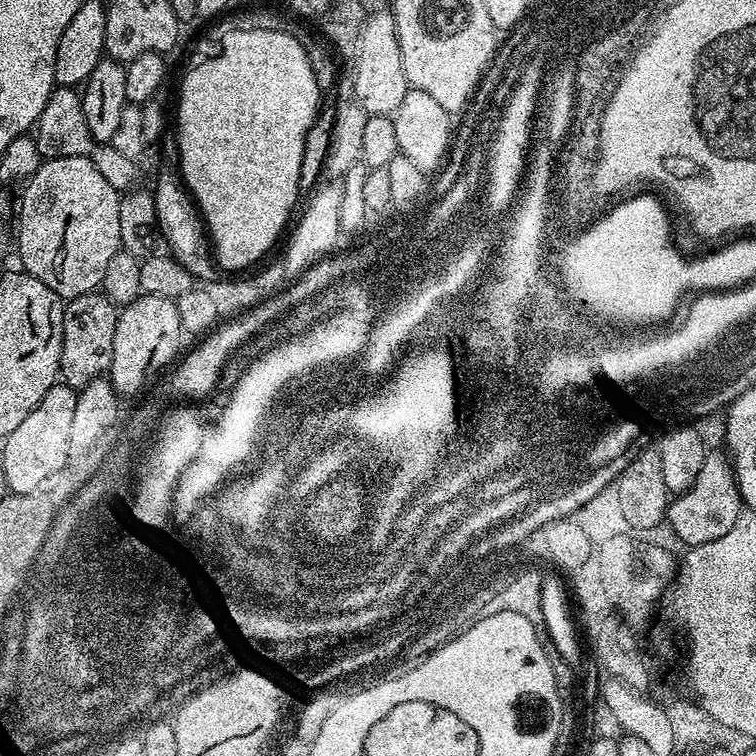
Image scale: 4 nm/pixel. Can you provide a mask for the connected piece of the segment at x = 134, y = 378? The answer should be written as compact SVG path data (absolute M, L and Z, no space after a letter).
M142 294L134 302L123 305L116 318L110 369L110 379L117 393L124 398L139 397L181 355L180 336L180 315L173 297Z

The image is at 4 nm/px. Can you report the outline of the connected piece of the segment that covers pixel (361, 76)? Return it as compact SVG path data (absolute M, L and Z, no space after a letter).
M376 10L365 19L360 49L354 57L354 64L354 99L373 116L392 116L404 95L408 93L410 85L406 78L406 70L402 66L402 50L391 11Z

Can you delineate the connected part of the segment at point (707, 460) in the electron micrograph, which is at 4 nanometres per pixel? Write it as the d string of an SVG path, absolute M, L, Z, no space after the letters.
M709 451L702 462L702 470L698 470L698 478L694 478L686 491L679 493L669 503L667 527L672 527L673 534L684 546L702 546L722 538L722 534L728 533L740 517L742 501L736 472L732 469L731 459L721 452Z

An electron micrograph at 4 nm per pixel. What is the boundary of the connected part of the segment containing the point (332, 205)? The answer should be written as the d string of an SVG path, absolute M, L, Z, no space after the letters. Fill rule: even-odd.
M336 186L319 187L310 197L312 197L300 220L296 226L291 229L291 236L283 249L281 255L268 267L261 267L254 276L246 274L233 278L217 278L215 280L201 281L192 286L192 291L203 292L215 305L215 314L220 320L227 320L233 316L241 314L243 311L261 303L264 299L273 294L277 294L279 290L294 282L297 276L307 268L311 268L314 263L320 259L325 259L329 254L333 253L338 247L338 240L342 237L342 229L340 227L341 218L341 194L343 187ZM292 256L296 256L296 260L292 260ZM292 264L300 264L300 268L292 268ZM288 268L292 268L292 272L288 272Z

